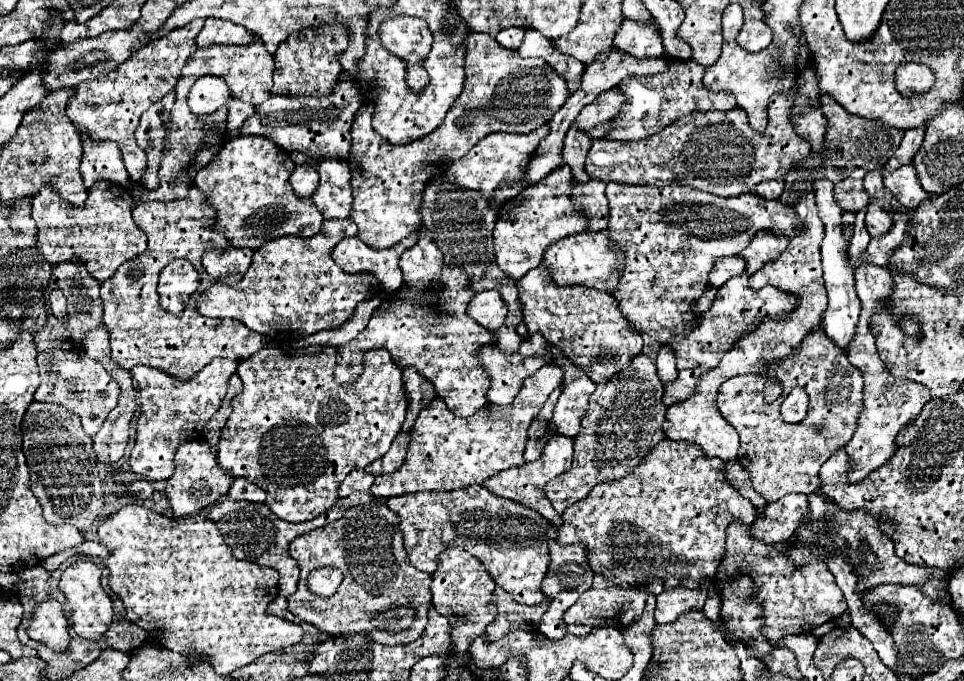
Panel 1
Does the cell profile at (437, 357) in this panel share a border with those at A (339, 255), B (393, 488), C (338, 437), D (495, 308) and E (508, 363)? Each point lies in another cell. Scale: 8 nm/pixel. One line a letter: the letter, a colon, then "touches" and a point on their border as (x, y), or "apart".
A: touches (401, 268)
B: touches (458, 415)
C: touches (362, 364)
D: touches (475, 318)
E: touches (484, 368)

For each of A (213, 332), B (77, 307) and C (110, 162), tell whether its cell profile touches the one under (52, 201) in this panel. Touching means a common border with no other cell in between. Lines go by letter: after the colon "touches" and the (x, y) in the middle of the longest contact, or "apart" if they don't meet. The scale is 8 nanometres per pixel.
A: touches (136, 255)
B: touches (83, 265)
C: touches (109, 181)

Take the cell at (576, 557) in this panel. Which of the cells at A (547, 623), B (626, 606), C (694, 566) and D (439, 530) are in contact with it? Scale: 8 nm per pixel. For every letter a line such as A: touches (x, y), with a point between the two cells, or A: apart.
A: touches (564, 591)
B: touches (590, 585)
C: touches (586, 551)
D: touches (548, 566)

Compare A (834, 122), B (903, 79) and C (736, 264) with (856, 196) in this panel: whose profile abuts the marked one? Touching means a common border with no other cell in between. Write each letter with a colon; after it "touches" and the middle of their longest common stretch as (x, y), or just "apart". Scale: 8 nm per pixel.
A: touches (850, 170)
B: apart
C: apart

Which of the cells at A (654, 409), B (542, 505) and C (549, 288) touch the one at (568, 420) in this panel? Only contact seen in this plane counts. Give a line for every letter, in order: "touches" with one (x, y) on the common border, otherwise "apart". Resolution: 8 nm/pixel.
A: touches (586, 411)
B: touches (564, 435)
C: touches (574, 365)

